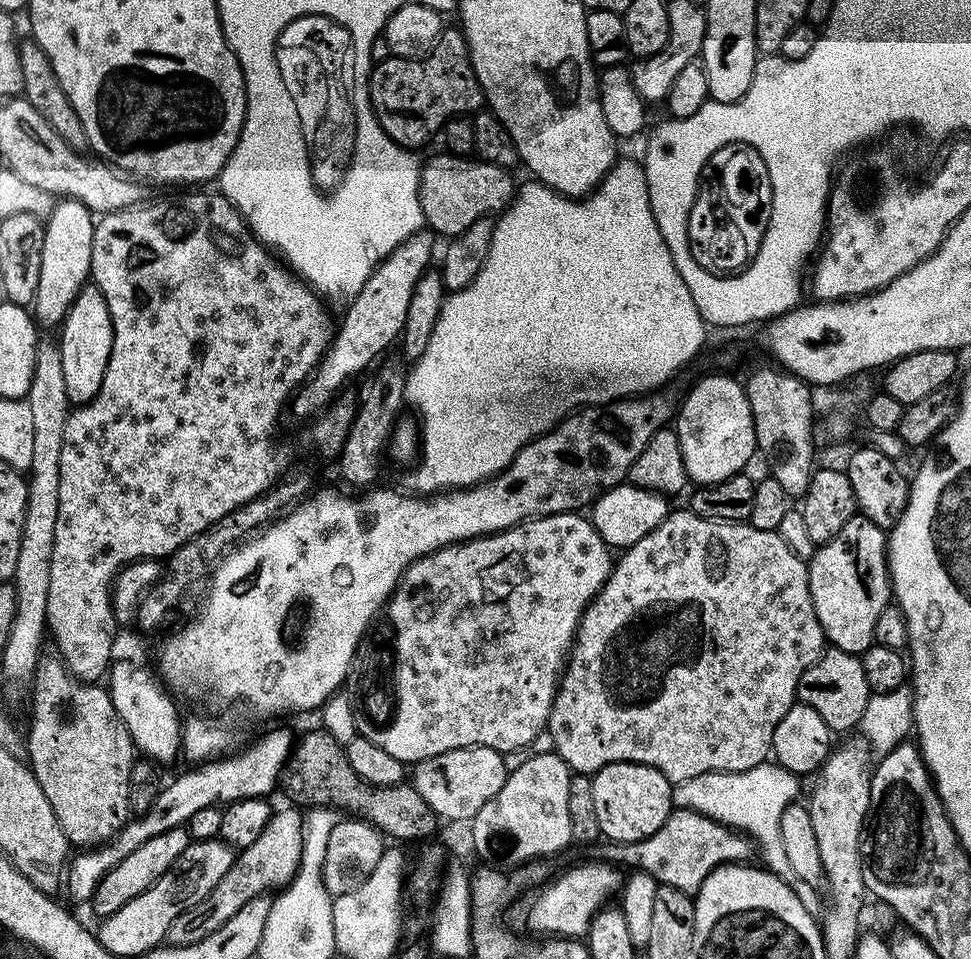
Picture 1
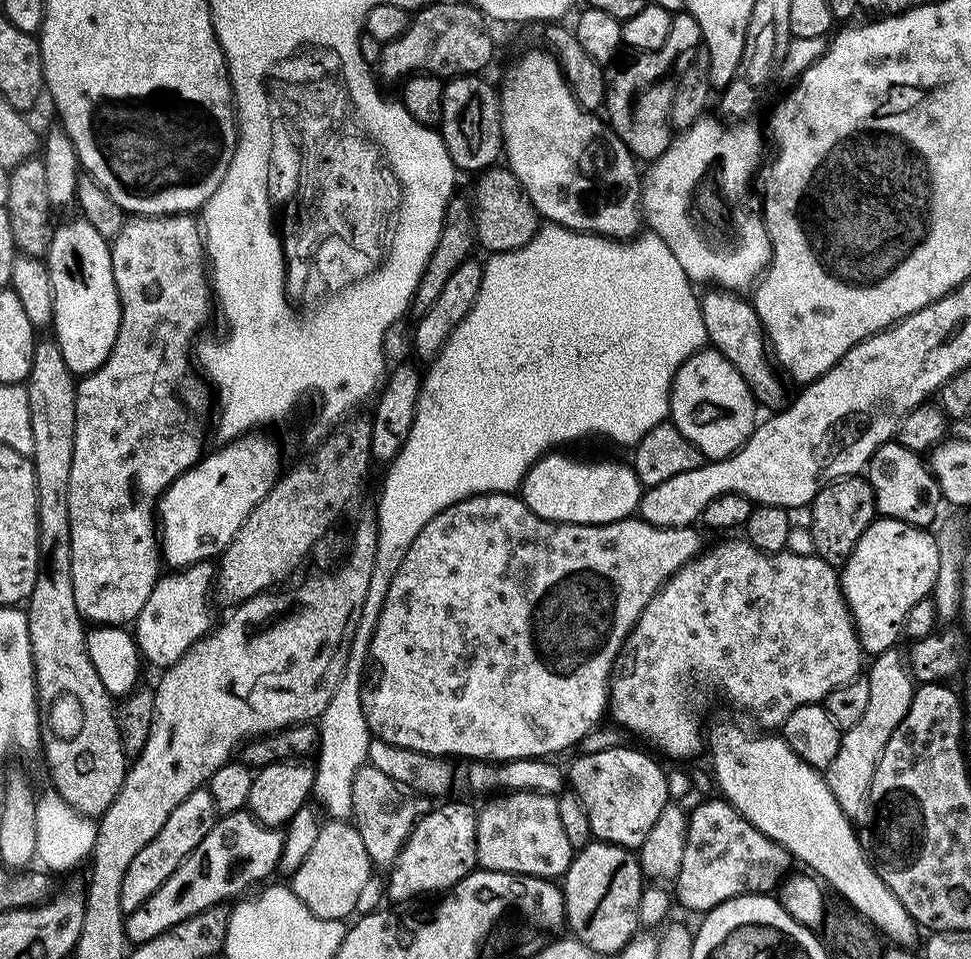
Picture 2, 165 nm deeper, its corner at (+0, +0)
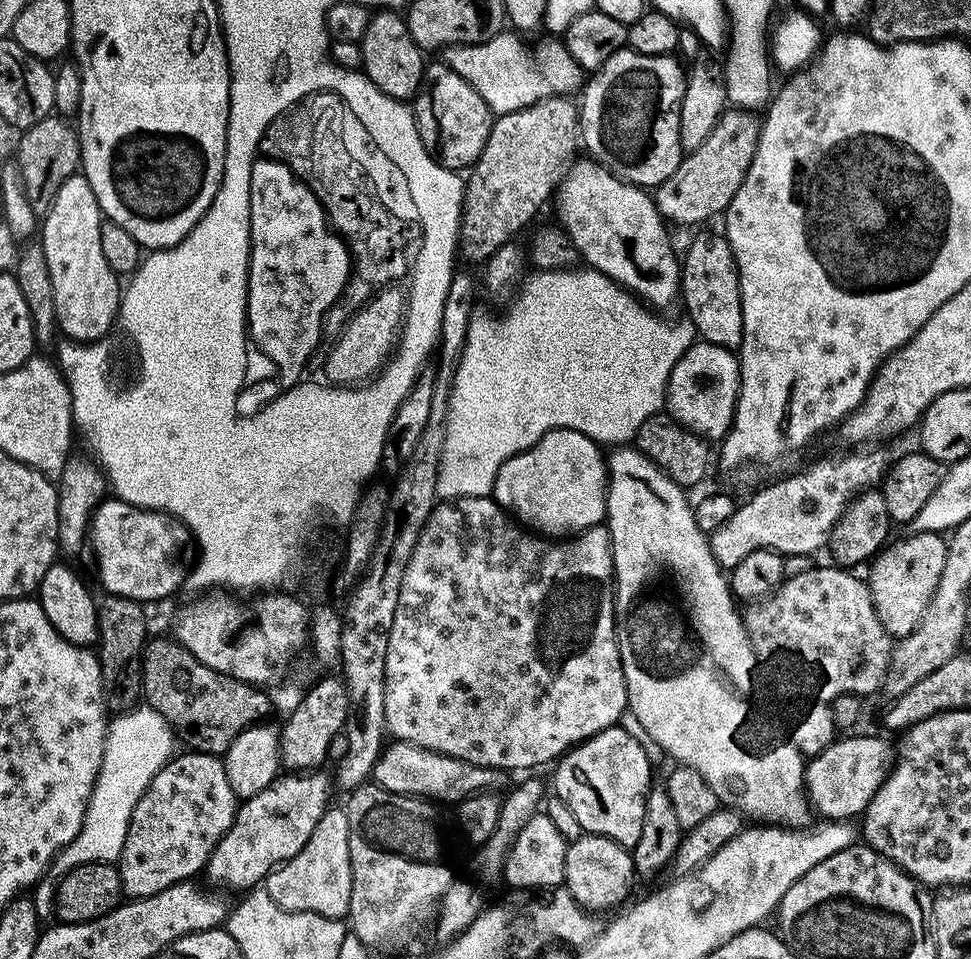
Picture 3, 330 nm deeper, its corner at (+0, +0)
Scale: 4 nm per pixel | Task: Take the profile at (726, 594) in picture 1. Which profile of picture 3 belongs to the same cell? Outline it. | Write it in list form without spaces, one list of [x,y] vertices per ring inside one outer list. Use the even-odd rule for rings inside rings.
[[[814,566],[810,570],[806,570],[806,574],[798,574],[797,576],[785,579],[784,583],[777,586],[776,591],[771,596],[765,596],[763,600],[751,601],[742,612],[744,625],[748,631],[749,638],[752,640],[752,649],[757,661],[762,665],[763,671],[764,668],[768,671],[768,676],[776,683],[778,691],[801,692],[802,695],[812,696],[808,698],[815,698],[820,702],[830,702],[842,694],[854,694],[861,698],[868,698],[871,692],[879,693],[884,687],[884,679],[890,666],[894,640],[882,626],[882,622],[878,622],[878,614],[874,610],[874,602],[872,601],[872,592],[868,589],[867,583],[861,577],[859,580],[858,577],[851,576],[848,573],[851,571],[845,570],[843,567],[831,567],[820,568],[820,566]]]

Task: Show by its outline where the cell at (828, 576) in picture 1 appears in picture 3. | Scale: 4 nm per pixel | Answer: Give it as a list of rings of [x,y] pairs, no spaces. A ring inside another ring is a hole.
[[[914,533],[905,537],[905,540],[900,540],[897,544],[889,543],[871,561],[872,573],[866,576],[878,622],[882,622],[882,626],[893,638],[908,636],[914,626],[918,626],[926,606],[930,606],[930,598],[938,586],[938,578],[942,578],[942,566],[946,566],[948,545],[941,533]]]

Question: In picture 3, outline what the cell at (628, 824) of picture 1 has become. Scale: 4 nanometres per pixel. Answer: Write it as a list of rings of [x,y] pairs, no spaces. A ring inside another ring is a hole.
[[[624,726],[607,728],[569,748],[555,765],[555,795],[570,806],[581,829],[585,833],[613,839],[629,850],[642,834],[642,814],[648,790],[654,784],[648,752],[640,745],[641,737],[636,736],[631,736]]]

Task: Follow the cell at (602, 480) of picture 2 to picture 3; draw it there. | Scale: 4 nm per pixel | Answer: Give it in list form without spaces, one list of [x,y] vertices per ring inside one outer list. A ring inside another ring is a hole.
[[[559,428],[553,432],[547,432],[533,448],[527,448],[526,451],[520,452],[514,458],[510,458],[504,463],[502,470],[498,470],[498,478],[494,482],[490,495],[501,508],[514,514],[515,519],[521,525],[527,526],[529,529],[535,530],[537,533],[543,534],[548,538],[571,538],[585,532],[588,528],[597,527],[605,519],[608,511],[608,465],[606,463],[605,453],[602,454],[600,452],[603,452],[601,445],[581,432],[575,432],[569,428]]]

